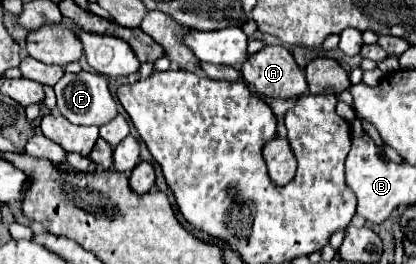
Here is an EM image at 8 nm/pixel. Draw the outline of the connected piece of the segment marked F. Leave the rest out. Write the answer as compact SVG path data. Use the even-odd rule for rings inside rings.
M81 70L79 74L65 74L55 86L57 110L71 122L79 126L103 126L117 116L117 102L109 92L107 80L101 74L91 74Z

